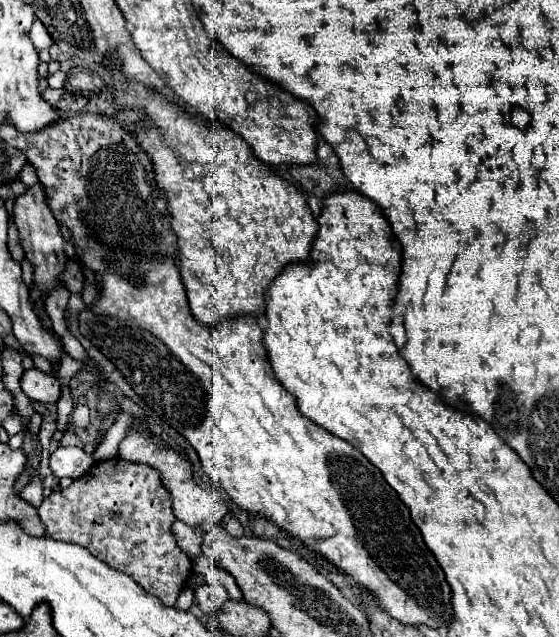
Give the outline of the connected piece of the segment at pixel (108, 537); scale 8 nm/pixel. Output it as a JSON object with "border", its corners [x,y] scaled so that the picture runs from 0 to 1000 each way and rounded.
{"border":[[[215,717],[172,724],[154,746],[132,752],[125,765],[89,774],[72,793],[68,808],[82,827],[82,843],[154,859],[168,874],[186,881],[193,890],[233,903],[247,918],[304,953],[311,953],[318,934],[343,903],[343,878],[318,859],[308,837],[308,821],[315,815],[308,802],[308,780],[286,758],[286,743],[275,733],[236,727]]]}

